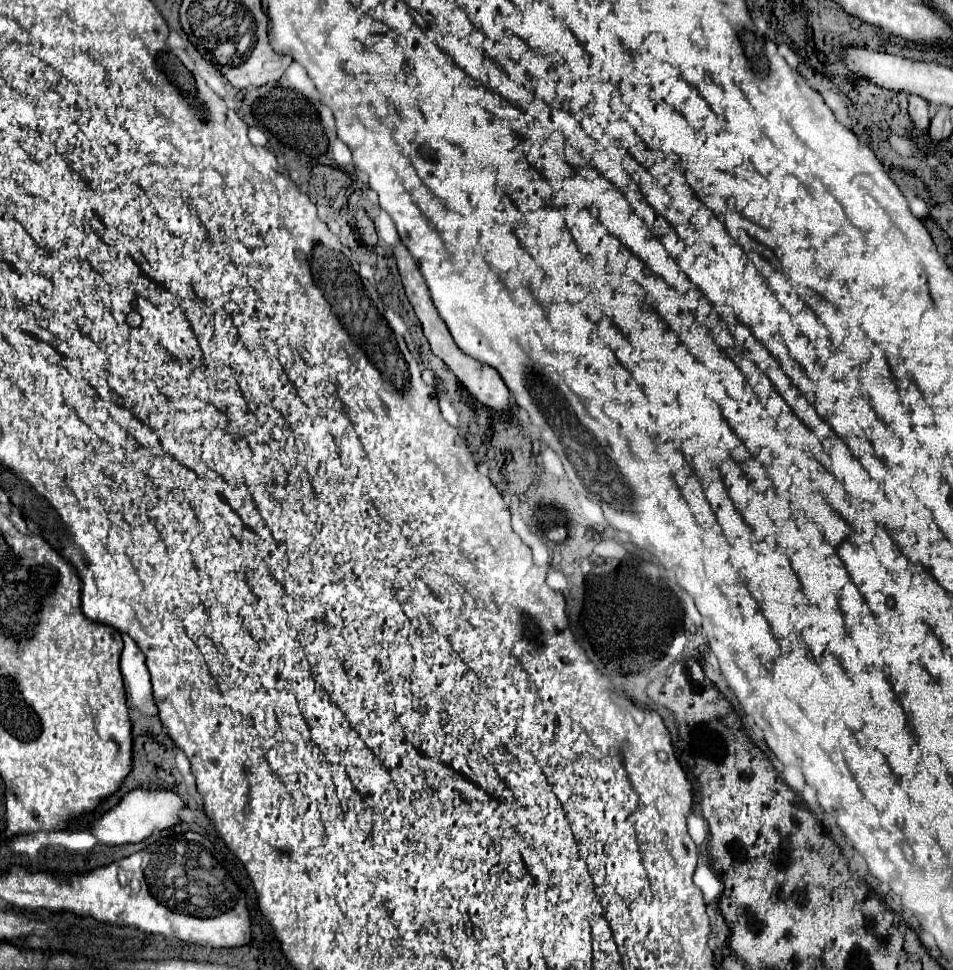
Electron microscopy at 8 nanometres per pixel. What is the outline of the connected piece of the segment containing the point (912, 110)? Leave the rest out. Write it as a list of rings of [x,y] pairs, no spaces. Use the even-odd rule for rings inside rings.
[[[909,95],[909,115],[915,121],[917,129],[929,129],[929,101],[919,95]]]

